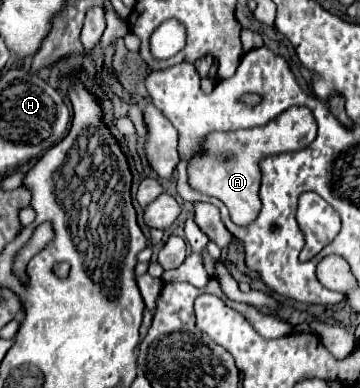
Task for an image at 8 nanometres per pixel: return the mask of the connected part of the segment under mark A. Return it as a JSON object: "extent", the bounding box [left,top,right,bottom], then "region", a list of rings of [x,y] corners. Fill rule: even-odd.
{"extent":[189,106,317,226],"region":[[[291,106],[281,112],[277,118],[267,122],[265,126],[257,126],[241,132],[213,132],[207,134],[203,142],[204,152],[189,160],[191,172],[191,188],[209,196],[219,198],[227,204],[231,220],[239,226],[253,222],[261,210],[259,202],[259,158],[279,152],[295,152],[307,148],[317,136],[317,122],[309,108]],[[227,158],[227,160],[223,160]]]}

